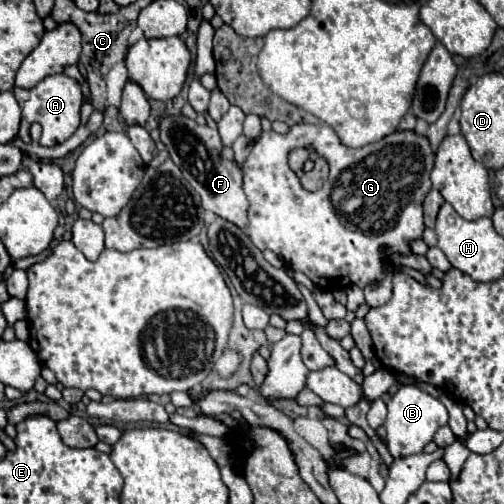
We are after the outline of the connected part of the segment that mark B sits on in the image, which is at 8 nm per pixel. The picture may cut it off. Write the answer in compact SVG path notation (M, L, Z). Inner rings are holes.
M400 386L400 390L388 402L388 420L384 424L390 454L394 458L400 458L422 452L422 448L432 440L436 430L444 424L448 424L448 410L438 398L426 394L418 386Z

